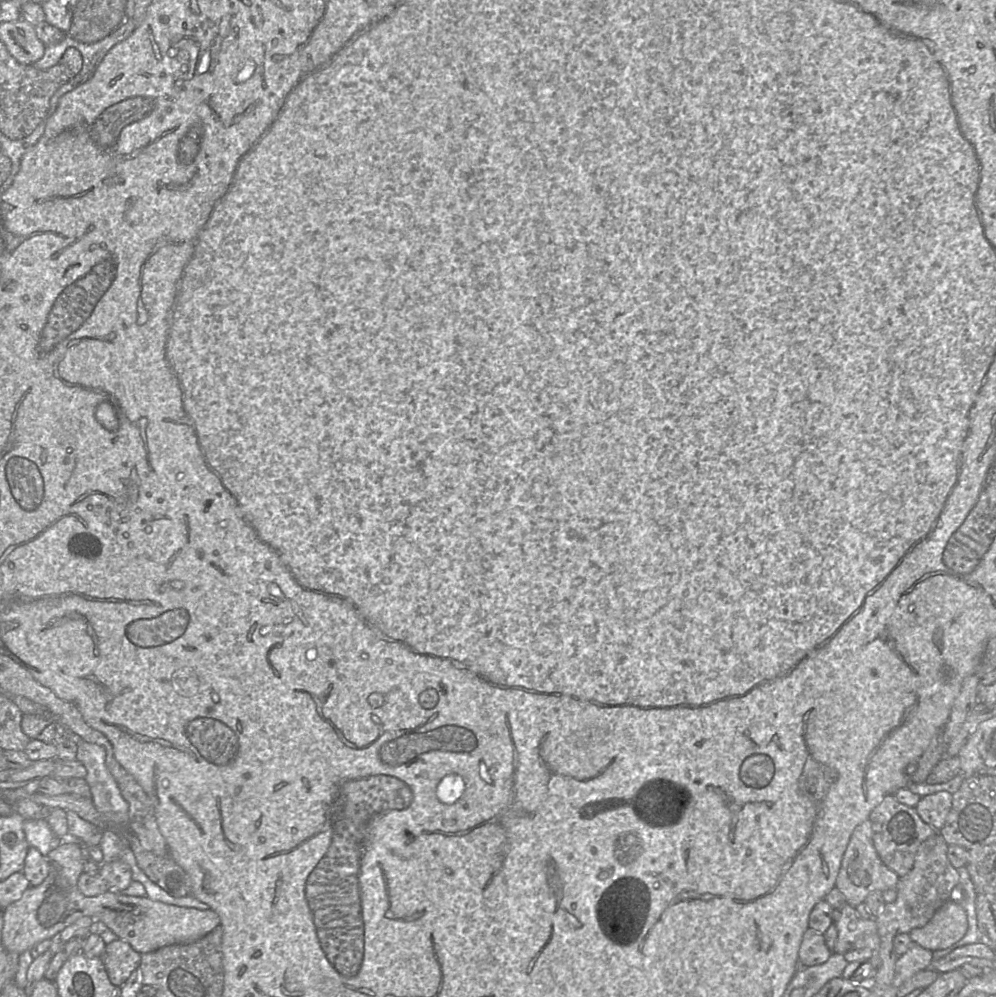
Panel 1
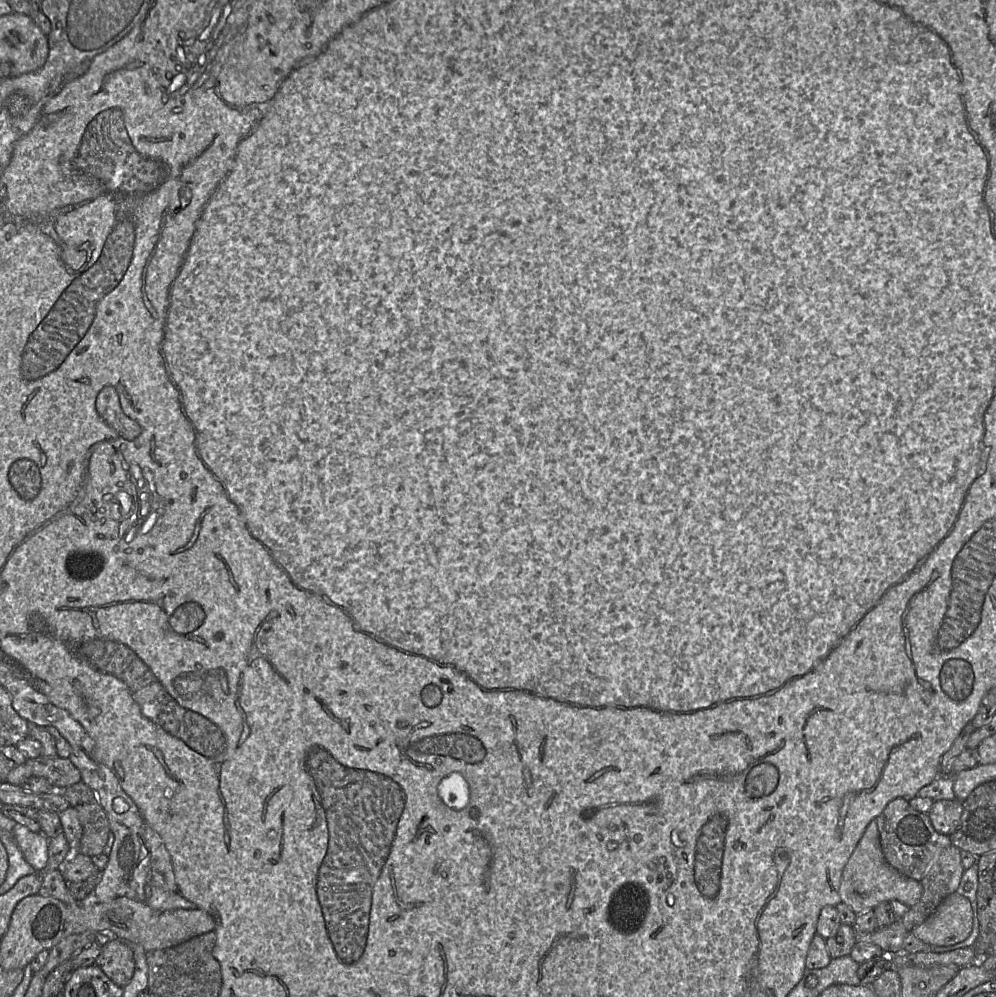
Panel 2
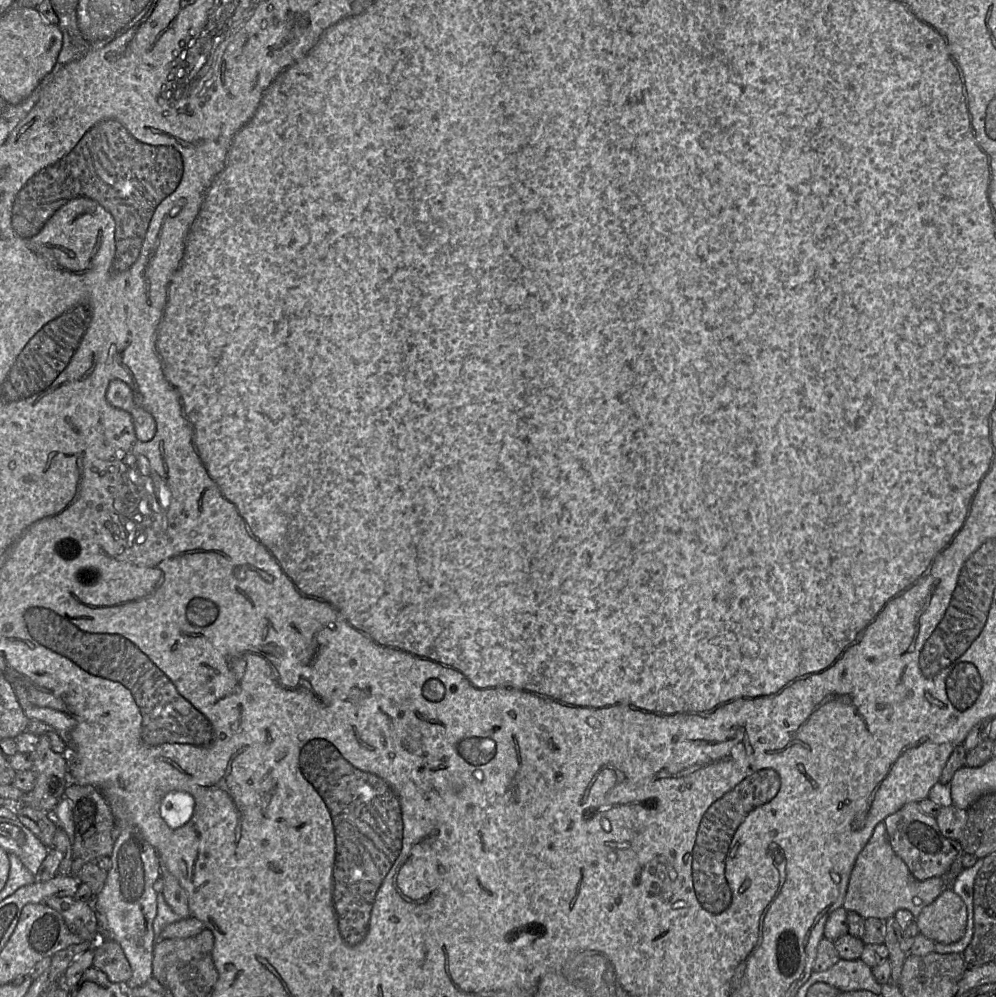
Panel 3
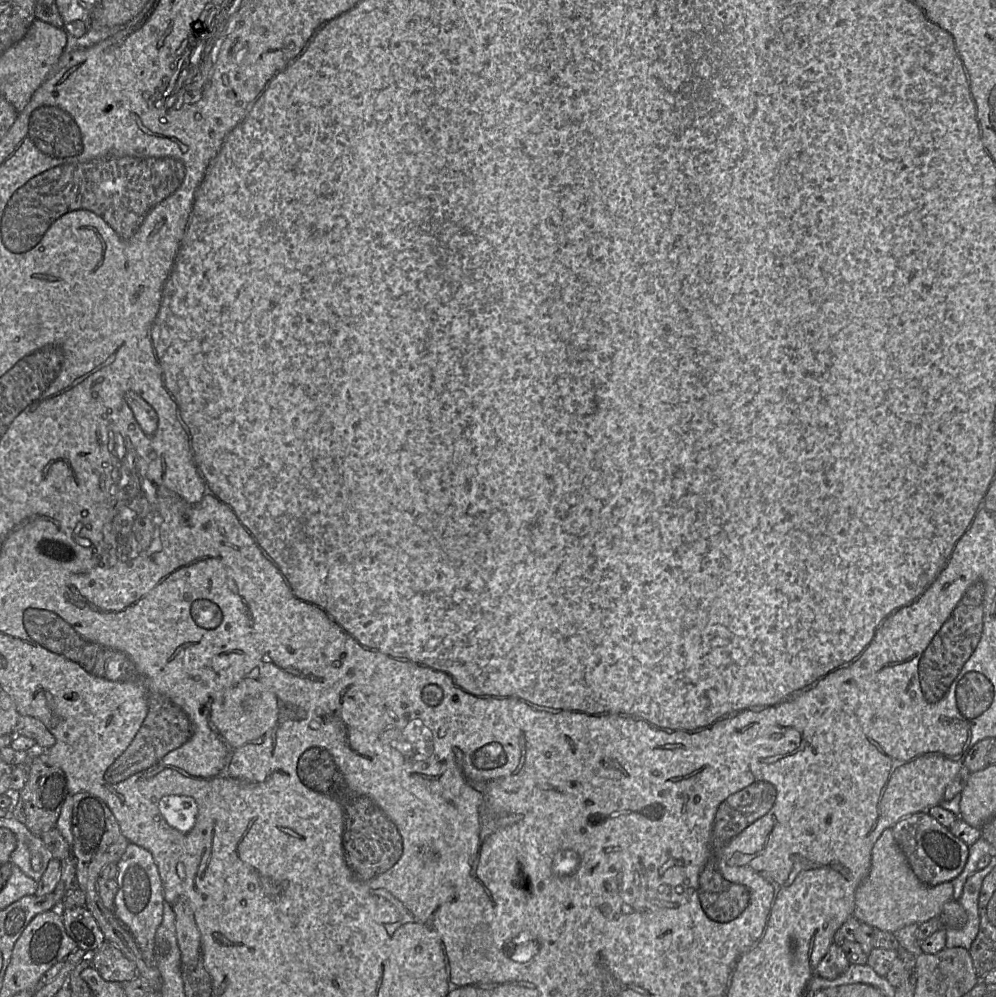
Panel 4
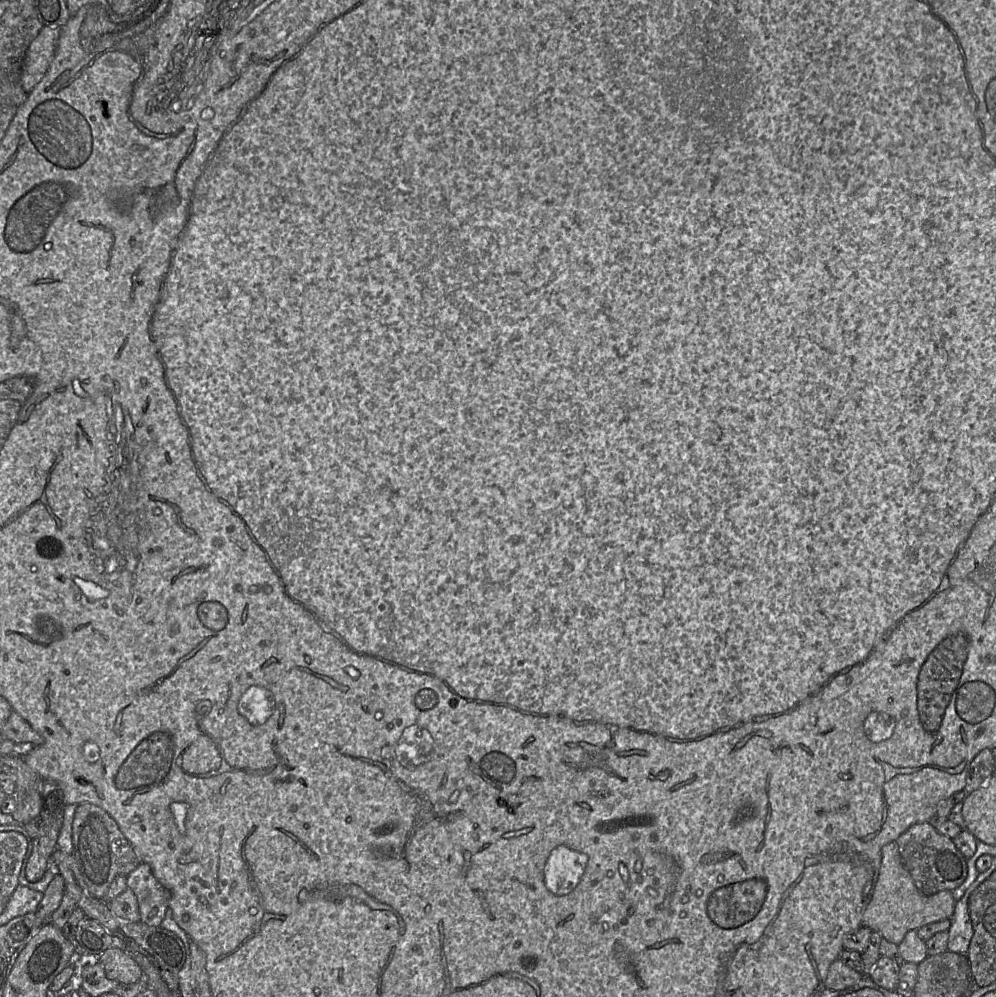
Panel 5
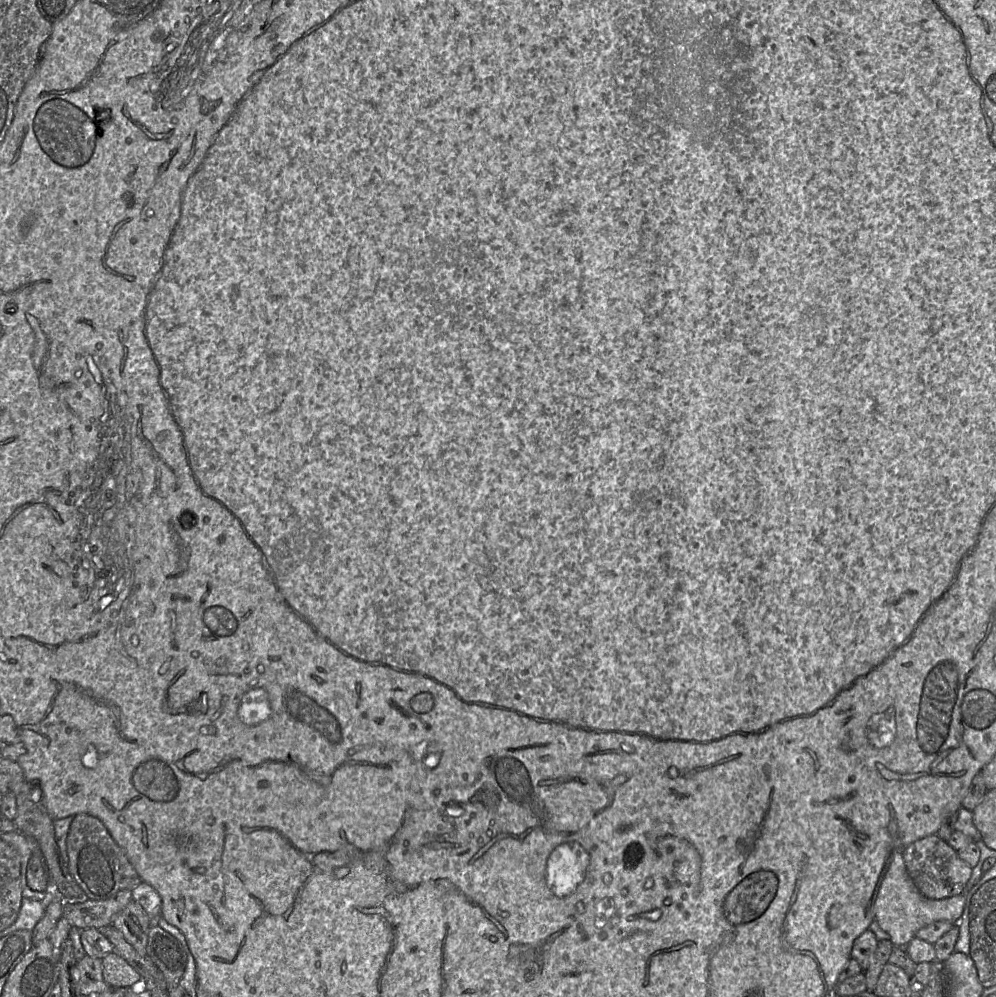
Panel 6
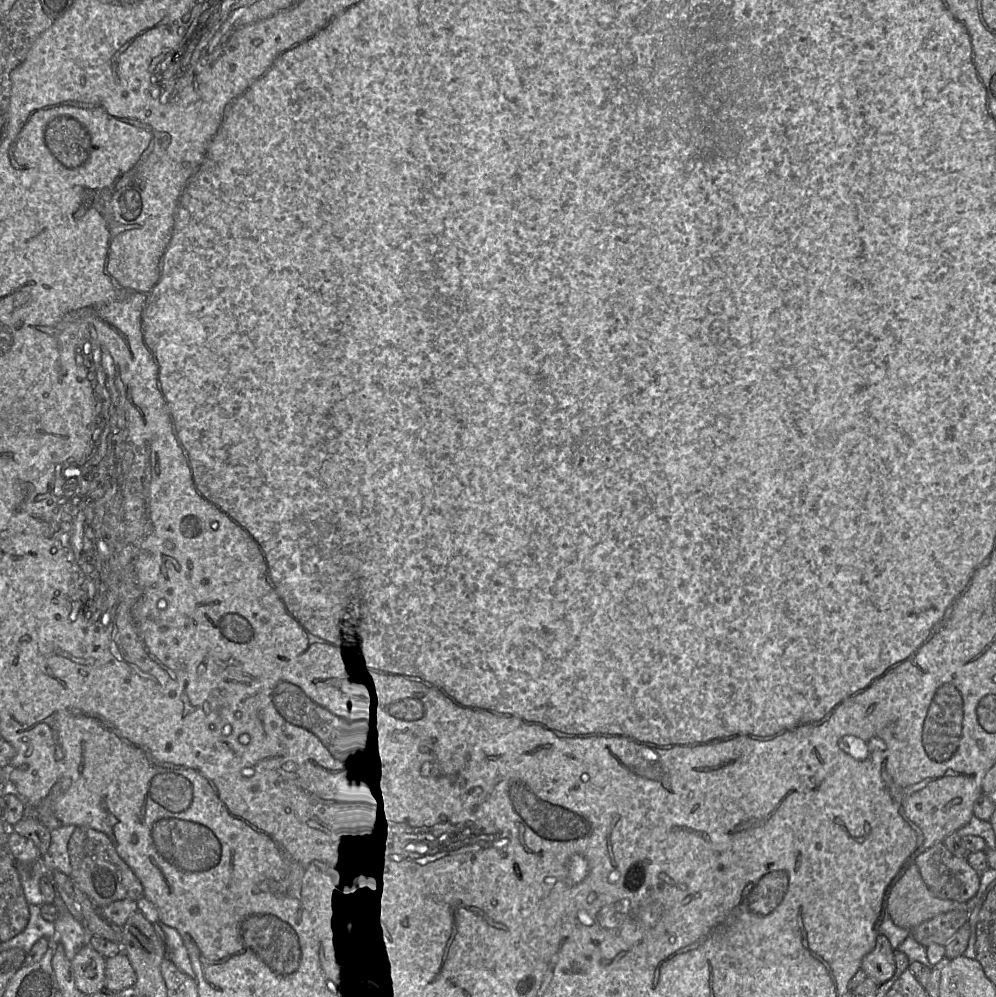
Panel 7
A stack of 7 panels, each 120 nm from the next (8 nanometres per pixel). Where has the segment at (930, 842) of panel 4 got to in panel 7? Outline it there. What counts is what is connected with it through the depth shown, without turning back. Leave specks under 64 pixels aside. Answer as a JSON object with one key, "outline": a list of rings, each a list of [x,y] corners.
{"outline":[[[938,842],[919,854],[915,859],[921,877],[934,896],[944,900],[967,902],[980,887],[980,875],[965,858],[954,855],[943,842]]]}

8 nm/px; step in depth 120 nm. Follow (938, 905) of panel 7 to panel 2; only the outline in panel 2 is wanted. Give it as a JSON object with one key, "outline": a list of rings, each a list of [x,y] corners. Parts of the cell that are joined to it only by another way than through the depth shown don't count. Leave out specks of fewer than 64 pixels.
{"outline":[[[871,821],[843,869],[839,887],[841,902],[858,915],[884,902],[899,901],[911,907],[919,902],[922,893],[920,881],[902,875],[886,862],[880,847],[876,821]]]}

